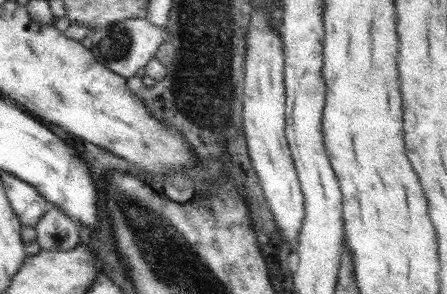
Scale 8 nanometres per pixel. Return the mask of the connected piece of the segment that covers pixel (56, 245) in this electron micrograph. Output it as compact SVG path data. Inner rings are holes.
M48 208L36 226L36 242L43 250L64 252L78 246L80 226L56 209Z

